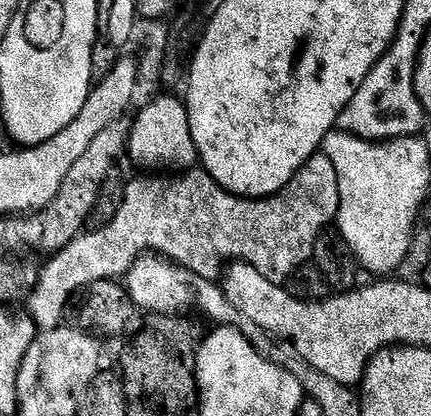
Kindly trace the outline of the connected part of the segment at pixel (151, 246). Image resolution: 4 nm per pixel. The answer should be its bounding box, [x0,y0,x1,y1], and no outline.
[28,151,340,330]

